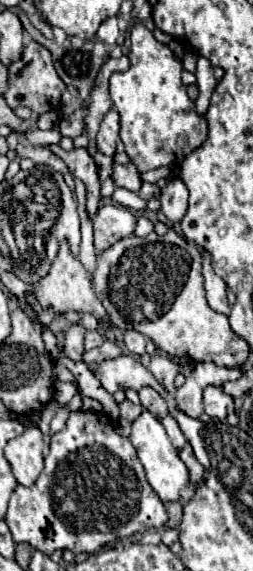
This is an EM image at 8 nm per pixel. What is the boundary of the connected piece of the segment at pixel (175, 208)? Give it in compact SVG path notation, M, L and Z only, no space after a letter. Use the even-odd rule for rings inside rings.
M180 179L170 181L160 195L160 203L162 203L162 213L174 223L174 221L182 221L182 217L186 215L186 207L188 207L188 189Z

